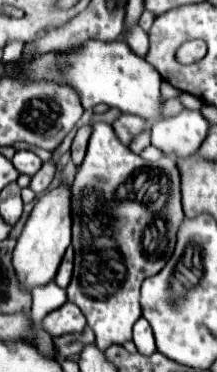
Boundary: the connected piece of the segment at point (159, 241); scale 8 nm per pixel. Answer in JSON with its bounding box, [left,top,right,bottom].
[67,123,185,351]

